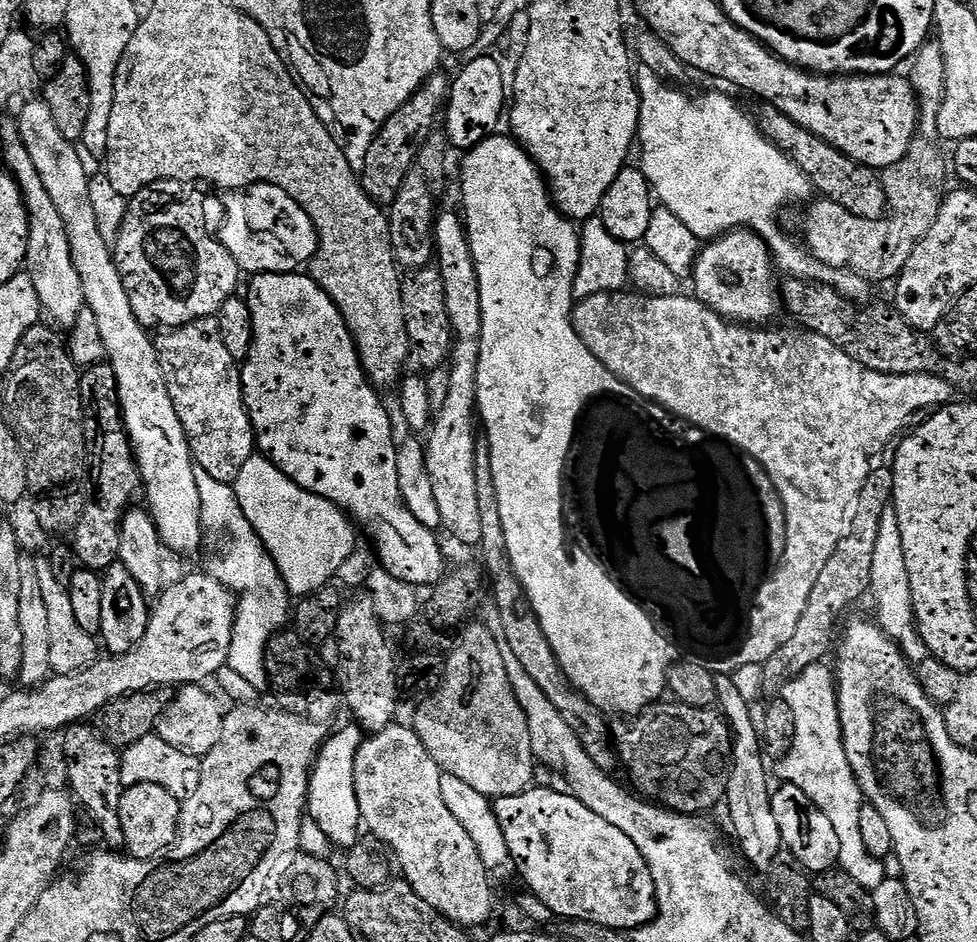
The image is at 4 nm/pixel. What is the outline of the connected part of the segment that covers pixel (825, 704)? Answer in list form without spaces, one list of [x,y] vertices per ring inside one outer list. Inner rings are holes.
[[[821,662],[810,666],[783,685],[782,699],[794,710],[797,734],[789,756],[779,761],[779,779],[783,783],[798,786],[798,790],[806,793],[806,798],[810,798],[810,802],[814,802],[814,806],[818,806],[818,810],[830,818],[840,843],[839,867],[844,868],[846,874],[850,874],[850,878],[860,885],[873,890],[885,880],[886,864],[872,856],[870,850],[866,850],[866,842],[862,842],[858,818],[862,814],[866,797],[847,757],[836,697],[836,678],[833,669],[826,665]]]

